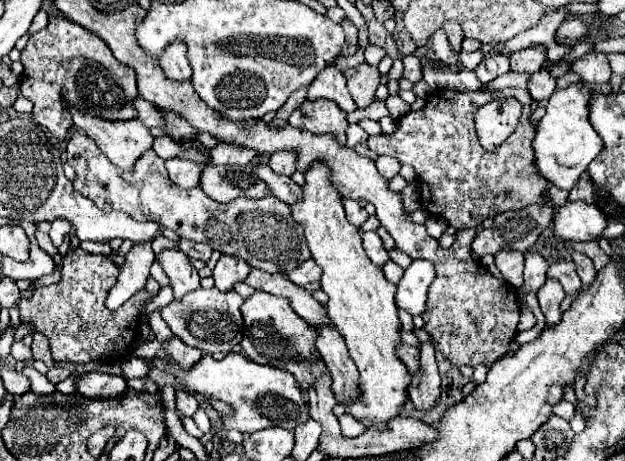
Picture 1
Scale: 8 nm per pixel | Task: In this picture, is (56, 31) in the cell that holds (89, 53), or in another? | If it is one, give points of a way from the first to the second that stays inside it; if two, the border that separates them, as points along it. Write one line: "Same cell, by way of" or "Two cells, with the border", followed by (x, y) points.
Same cell, by way of (72, 49)

